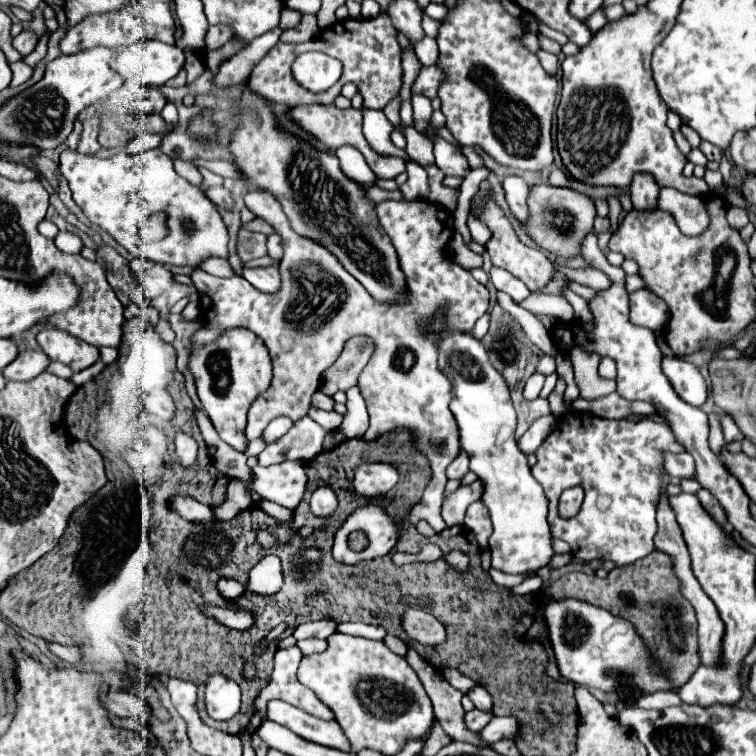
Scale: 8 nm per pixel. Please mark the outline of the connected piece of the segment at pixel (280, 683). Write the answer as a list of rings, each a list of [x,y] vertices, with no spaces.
[[[291,646],[291,648],[285,648],[285,650],[277,650],[277,654],[275,654],[275,670],[273,670],[273,674],[271,674],[271,680],[269,680],[269,684],[259,692],[259,696],[255,698],[254,708],[256,711],[254,716],[246,728],[243,728],[243,730],[237,732],[237,734],[233,734],[233,736],[243,738],[245,734],[254,732],[262,720],[266,718],[266,706],[268,702],[274,698],[279,698],[279,700],[283,700],[283,702],[289,702],[289,704],[301,708],[303,712],[309,712],[311,716],[317,716],[317,718],[321,718],[321,720],[333,720],[333,712],[329,712],[329,708],[325,708],[325,704],[321,704],[321,702],[317,700],[317,696],[313,696],[313,692],[309,692],[309,688],[305,688],[305,686],[297,680],[297,668],[299,668],[301,658],[303,658],[303,654],[301,654],[301,650],[299,650],[297,646]]]

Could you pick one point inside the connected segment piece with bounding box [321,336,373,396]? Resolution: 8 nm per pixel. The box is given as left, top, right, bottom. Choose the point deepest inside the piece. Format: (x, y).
(343, 375)

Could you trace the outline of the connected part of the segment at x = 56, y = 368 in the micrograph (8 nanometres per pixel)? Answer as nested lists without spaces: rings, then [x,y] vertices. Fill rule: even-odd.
[[[51,362],[49,364],[49,372],[59,376],[59,378],[65,378],[65,380],[71,380],[71,376],[73,376],[73,370],[69,366],[61,364],[61,362]]]

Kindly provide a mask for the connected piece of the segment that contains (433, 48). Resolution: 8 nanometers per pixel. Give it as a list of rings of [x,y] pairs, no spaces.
[[[425,36],[414,45],[414,51],[421,64],[425,67],[434,65],[439,56],[437,42],[434,38]]]

